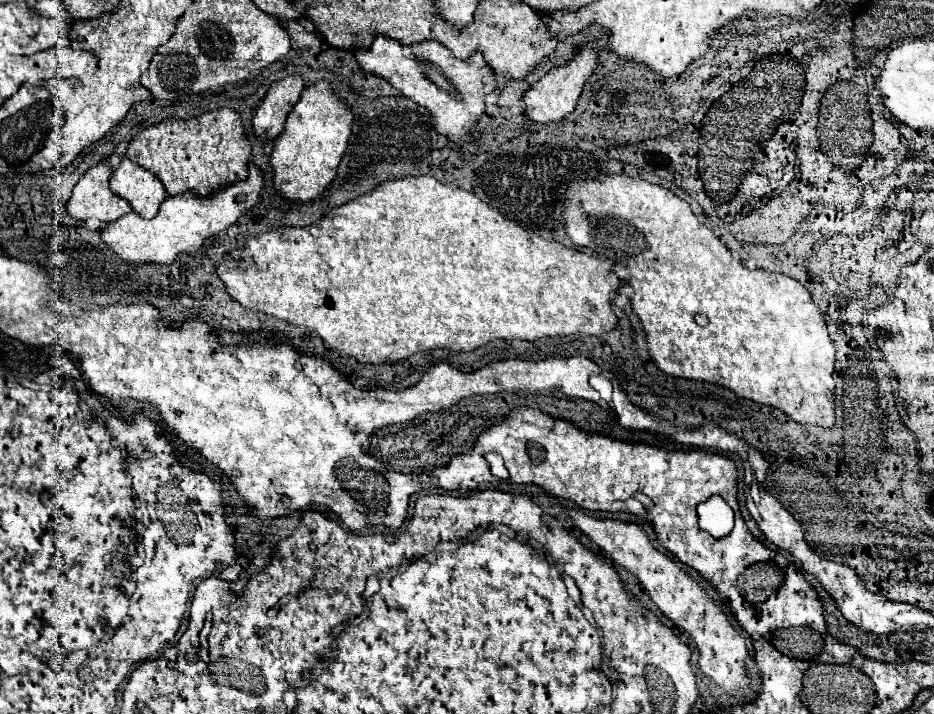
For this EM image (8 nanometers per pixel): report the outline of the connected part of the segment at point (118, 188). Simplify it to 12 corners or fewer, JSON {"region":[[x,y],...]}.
{"region":[[123,158],[111,190],[143,218],[167,198],[161,180]]}

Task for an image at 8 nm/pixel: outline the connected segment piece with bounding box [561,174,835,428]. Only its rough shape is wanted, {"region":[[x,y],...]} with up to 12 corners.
{"region":[[573,180],[567,236],[623,264],[649,356],[835,424],[807,288],[673,190]]}

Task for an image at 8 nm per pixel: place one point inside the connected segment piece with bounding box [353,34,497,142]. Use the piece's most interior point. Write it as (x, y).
(454, 91)

